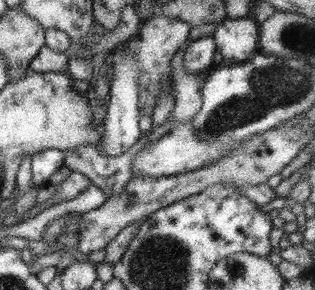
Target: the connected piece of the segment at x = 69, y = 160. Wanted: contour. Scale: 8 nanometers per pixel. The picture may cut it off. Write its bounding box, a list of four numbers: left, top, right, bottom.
[64,131,150,198]

